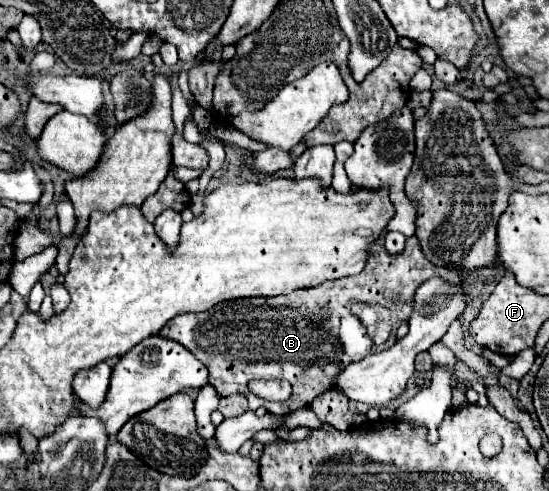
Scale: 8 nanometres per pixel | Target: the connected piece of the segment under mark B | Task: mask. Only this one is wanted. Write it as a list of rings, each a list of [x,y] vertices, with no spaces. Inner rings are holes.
[[[415,236],[407,240],[407,250],[397,256],[387,254],[387,250],[375,242],[369,250],[367,268],[359,276],[323,282],[315,288],[295,290],[287,296],[229,300],[205,312],[177,316],[163,326],[157,336],[183,344],[195,358],[199,358],[209,370],[209,384],[219,396],[231,396],[235,392],[245,394],[251,410],[265,408],[271,414],[285,416],[311,404],[315,396],[325,392],[323,386],[329,386],[347,366],[343,360],[345,354],[341,350],[337,326],[341,314],[347,314],[349,302],[381,304],[395,310],[399,320],[409,320],[415,290],[435,274],[449,278],[443,268],[431,264],[423,256]],[[385,290],[393,290],[397,298],[385,300]],[[255,378],[287,380],[293,386],[293,394],[289,400],[277,404],[257,398],[247,390],[247,384]]]

